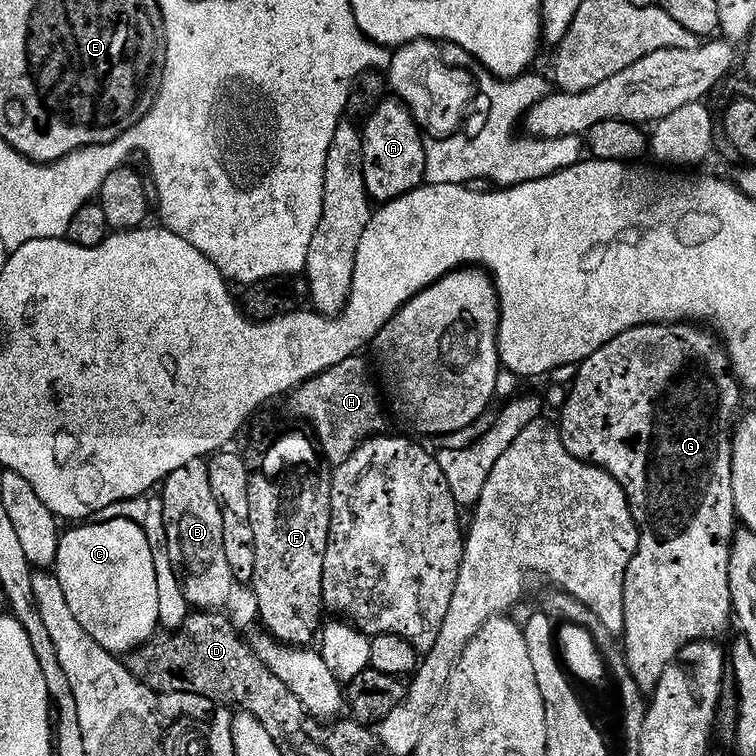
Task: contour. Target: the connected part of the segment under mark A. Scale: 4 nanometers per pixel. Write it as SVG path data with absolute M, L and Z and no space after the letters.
M395 98L384 100L372 111L363 125L364 177L369 197L376 202L397 200L425 183L428 152L424 149L425 133L416 125L412 111Z

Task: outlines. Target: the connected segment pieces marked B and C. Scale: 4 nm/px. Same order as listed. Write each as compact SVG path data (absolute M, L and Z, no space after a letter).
M203 459L186 462L182 470L174 470L168 479L163 481L162 499L164 501L164 521L166 522L166 538L170 546L170 558L176 563L180 581L189 605L196 610L220 610L232 596L234 581L230 574L230 566L226 562L226 550L222 542L222 508L214 498L214 490L210 490L210 474L208 465Z
M116 520L96 524L84 522L63 533L58 546L54 575L62 582L62 590L78 618L82 630L106 651L120 658L137 649L157 635L160 628L158 614L158 574L154 574L154 550L146 538L143 524L132 520Z

